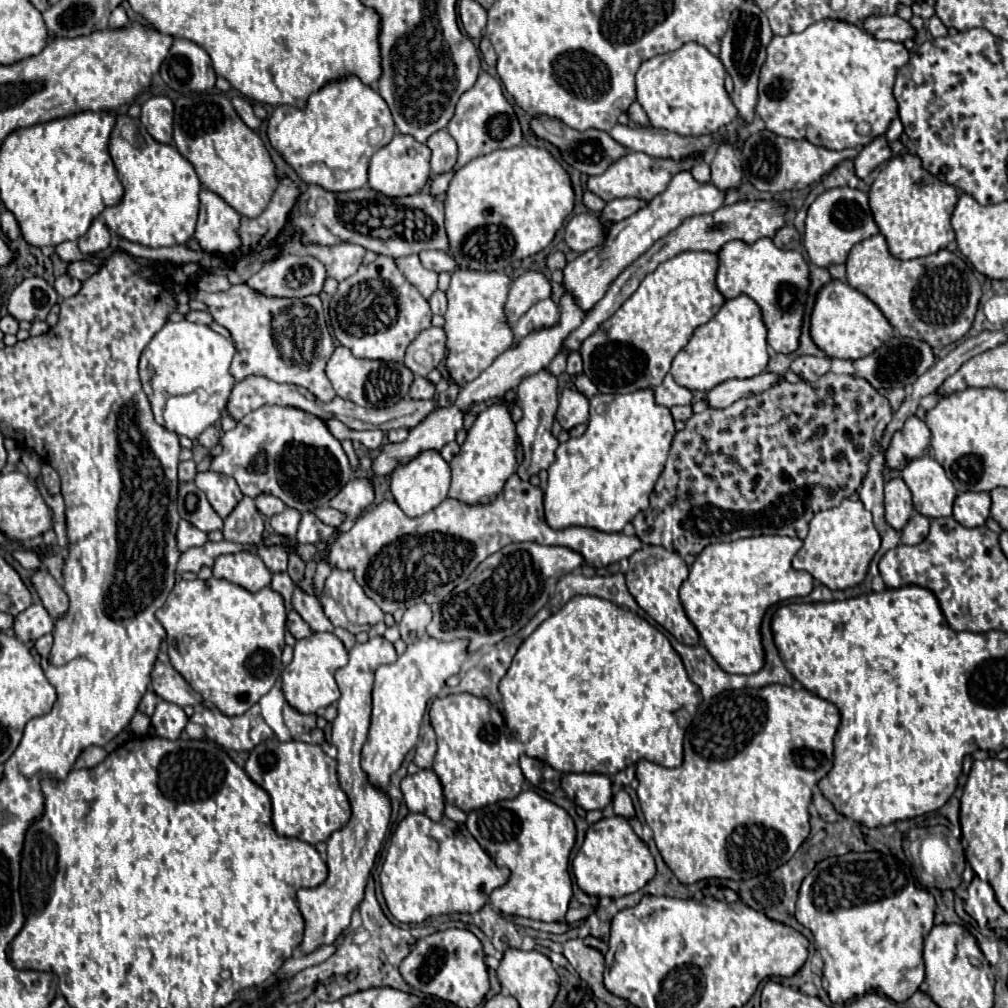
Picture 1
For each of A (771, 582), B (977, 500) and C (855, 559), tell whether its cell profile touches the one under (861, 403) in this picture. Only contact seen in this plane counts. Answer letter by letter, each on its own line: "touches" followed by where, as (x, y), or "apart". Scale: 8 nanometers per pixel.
A: touches (751, 536)
B: apart
C: touches (822, 510)

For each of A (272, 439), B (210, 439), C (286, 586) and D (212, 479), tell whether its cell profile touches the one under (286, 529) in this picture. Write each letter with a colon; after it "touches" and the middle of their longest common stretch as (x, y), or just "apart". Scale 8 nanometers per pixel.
A: touches (294, 509)
B: apart
C: apart
D: apart

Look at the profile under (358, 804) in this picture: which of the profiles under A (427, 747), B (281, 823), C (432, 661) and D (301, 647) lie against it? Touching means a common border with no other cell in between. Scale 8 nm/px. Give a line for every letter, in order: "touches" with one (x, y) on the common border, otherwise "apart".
A: apart
B: touches (346, 797)
C: touches (369, 726)
D: touches (335, 679)

